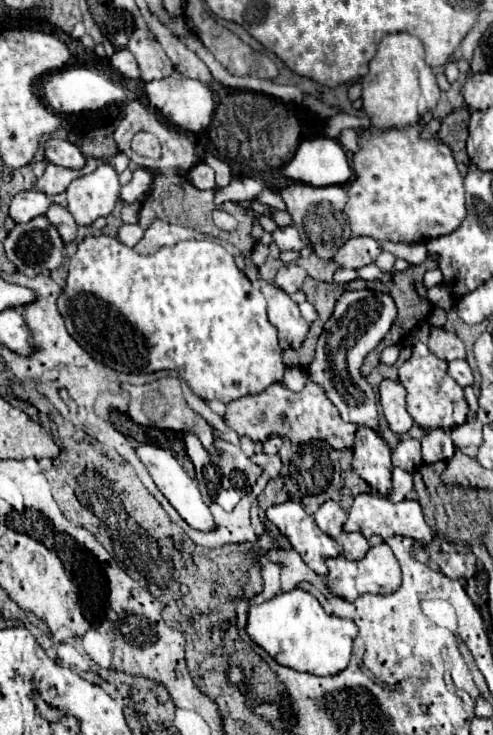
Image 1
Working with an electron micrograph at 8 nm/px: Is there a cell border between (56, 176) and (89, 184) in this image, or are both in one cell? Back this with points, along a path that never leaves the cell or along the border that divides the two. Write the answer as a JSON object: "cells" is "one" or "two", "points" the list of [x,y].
{"cells":"two","points":[[66,192],[68,185],[73,180],[93,173],[100,161]]}

